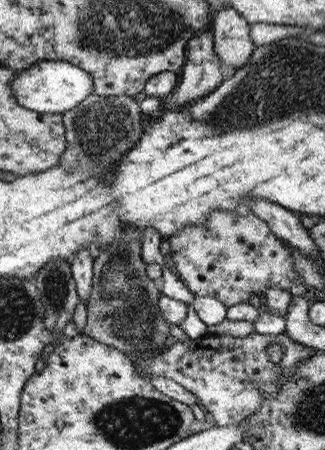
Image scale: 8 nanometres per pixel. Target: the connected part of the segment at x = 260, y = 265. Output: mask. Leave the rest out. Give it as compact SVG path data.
M246 204L238 205L236 211L215 209L204 224L181 230L165 246L170 249L169 264L191 293L195 296L217 298L228 308L249 302L252 294L265 293L266 287L281 287L288 291L291 282L302 283L296 275L297 271L293 269L293 257L285 242L271 231L265 221L256 217Z

